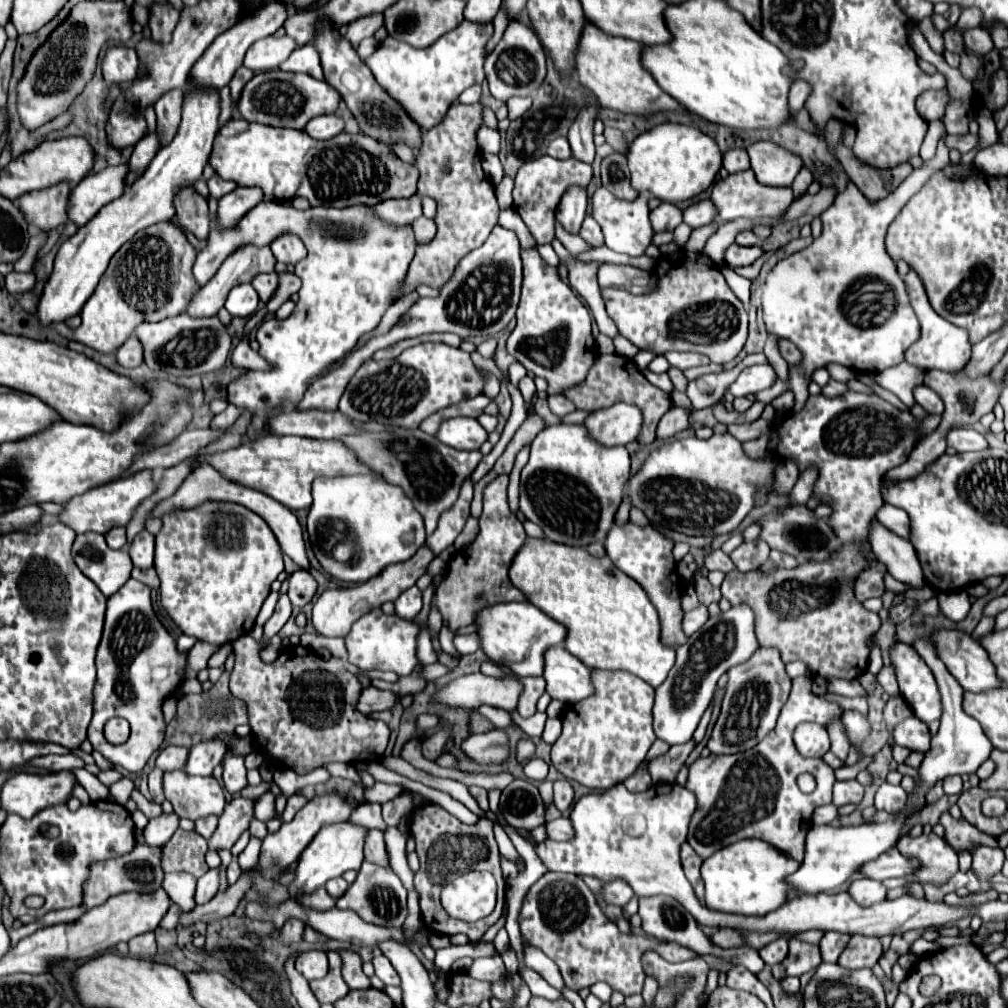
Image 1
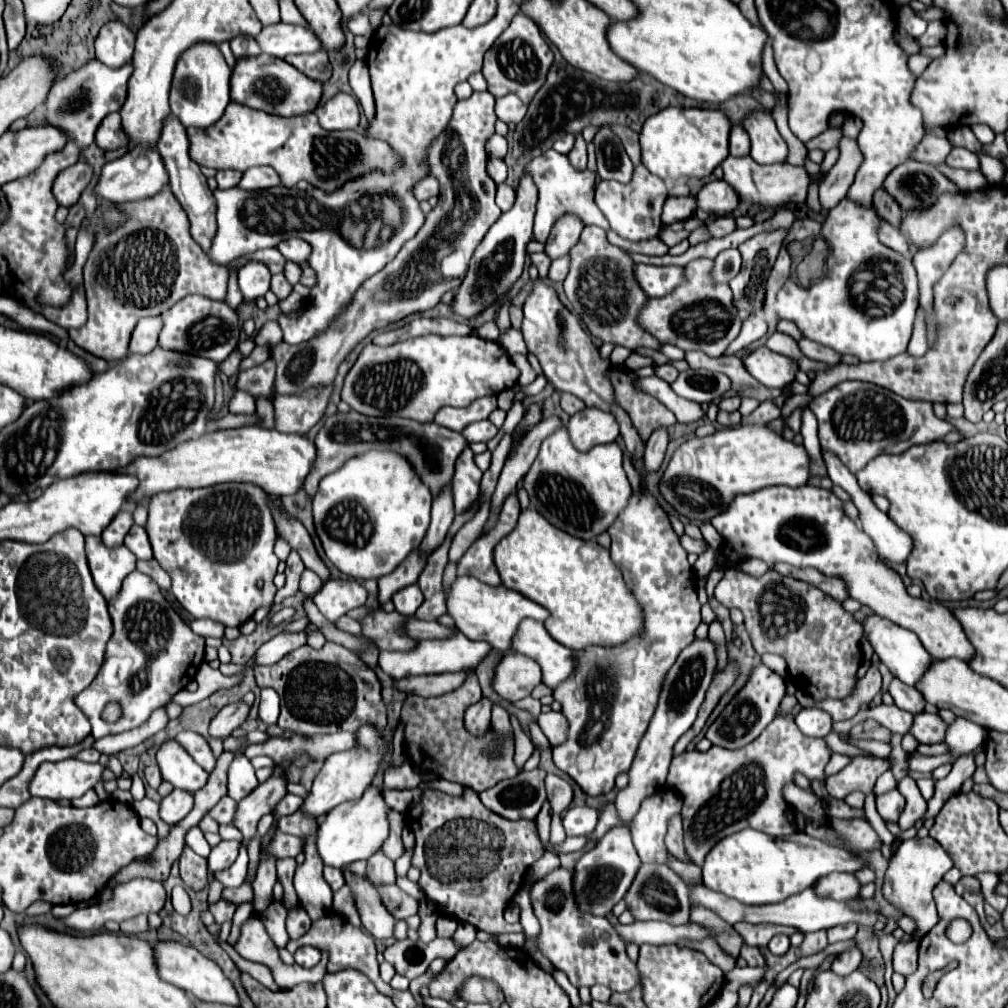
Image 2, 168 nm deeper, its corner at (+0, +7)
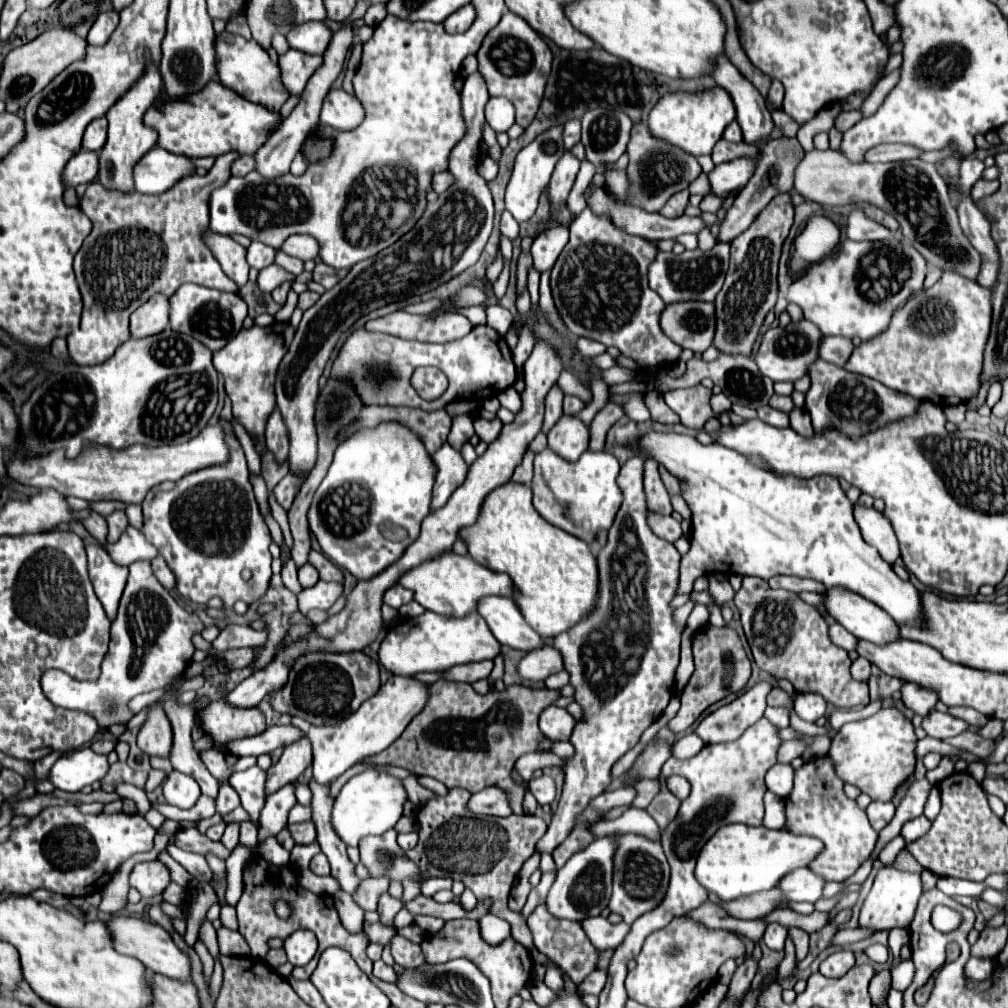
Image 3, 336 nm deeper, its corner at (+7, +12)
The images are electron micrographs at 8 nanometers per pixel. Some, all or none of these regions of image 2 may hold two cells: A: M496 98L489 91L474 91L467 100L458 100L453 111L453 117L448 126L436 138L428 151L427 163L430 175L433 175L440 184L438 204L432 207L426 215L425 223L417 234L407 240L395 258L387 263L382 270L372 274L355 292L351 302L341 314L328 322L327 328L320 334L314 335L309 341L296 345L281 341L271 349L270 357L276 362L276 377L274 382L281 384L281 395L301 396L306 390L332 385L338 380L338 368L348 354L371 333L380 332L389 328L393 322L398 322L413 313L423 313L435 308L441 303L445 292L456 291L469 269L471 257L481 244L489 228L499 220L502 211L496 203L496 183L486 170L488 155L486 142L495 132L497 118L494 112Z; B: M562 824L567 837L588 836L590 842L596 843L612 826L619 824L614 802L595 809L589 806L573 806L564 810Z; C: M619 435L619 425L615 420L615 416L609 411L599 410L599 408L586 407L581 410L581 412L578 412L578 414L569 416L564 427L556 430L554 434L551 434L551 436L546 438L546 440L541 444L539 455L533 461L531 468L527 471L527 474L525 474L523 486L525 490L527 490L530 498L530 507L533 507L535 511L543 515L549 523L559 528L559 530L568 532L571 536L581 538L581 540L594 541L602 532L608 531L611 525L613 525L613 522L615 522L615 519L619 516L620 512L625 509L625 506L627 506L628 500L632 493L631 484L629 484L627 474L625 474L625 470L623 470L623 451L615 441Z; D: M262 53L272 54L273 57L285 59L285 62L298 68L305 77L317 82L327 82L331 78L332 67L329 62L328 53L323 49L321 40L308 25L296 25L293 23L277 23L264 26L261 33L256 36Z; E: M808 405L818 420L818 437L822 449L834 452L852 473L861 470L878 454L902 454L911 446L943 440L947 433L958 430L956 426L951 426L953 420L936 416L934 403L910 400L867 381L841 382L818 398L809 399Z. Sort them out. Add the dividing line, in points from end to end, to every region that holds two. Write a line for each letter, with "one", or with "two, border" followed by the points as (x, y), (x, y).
A: one
B: two, border (600, 809), (598, 821), (588, 837)
C: two, border (564, 427), (570, 443), (579, 451), (586, 451), (601, 443), (615, 442)
D: two, border (323, 49), (312, 53), (289, 54), (283, 58)
E: one

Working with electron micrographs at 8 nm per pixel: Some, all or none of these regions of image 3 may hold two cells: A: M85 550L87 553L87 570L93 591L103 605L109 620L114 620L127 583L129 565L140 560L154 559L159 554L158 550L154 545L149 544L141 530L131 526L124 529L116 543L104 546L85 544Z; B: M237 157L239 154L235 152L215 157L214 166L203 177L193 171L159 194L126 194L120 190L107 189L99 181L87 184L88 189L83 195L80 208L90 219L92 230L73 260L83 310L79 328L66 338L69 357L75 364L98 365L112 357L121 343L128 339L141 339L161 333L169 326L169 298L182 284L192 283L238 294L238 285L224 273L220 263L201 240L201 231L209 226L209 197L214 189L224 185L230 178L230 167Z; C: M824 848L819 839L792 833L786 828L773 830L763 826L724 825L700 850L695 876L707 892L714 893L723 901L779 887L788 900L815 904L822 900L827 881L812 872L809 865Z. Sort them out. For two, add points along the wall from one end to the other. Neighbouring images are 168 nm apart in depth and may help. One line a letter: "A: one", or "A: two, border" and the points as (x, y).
A: two, border (104, 545), (105, 550), (116, 563), (128, 567)
B: two, border (168, 298), (163, 293), (156, 293), (128, 317), (128, 329), (131, 337)
C: two, border (808, 868), (796, 868), (779, 882), (779, 886)

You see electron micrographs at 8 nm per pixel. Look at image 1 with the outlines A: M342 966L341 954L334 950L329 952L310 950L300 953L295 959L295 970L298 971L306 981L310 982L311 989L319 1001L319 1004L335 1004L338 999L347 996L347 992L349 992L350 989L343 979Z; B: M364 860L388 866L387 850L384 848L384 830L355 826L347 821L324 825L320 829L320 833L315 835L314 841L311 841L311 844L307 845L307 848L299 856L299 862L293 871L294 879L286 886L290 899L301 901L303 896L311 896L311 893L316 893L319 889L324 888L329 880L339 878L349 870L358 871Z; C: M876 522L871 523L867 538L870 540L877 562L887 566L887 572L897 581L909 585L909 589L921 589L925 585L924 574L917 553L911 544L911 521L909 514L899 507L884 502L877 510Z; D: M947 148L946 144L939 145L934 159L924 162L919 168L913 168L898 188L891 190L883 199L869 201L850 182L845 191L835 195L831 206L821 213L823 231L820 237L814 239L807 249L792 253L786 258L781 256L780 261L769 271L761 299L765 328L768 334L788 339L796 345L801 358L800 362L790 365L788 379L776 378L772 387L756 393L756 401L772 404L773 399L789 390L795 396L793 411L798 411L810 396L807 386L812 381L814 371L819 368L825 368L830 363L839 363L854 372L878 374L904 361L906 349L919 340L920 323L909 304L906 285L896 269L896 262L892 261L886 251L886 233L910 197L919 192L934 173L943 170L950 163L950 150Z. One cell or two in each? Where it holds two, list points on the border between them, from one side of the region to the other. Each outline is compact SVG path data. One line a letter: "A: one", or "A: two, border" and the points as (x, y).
A: two, border (327, 952), (326, 974), (310, 982)
B: two, border (367, 828), (363, 840), (364, 859)
C: two, border (876, 521), (889, 531), (909, 541)
D: one

